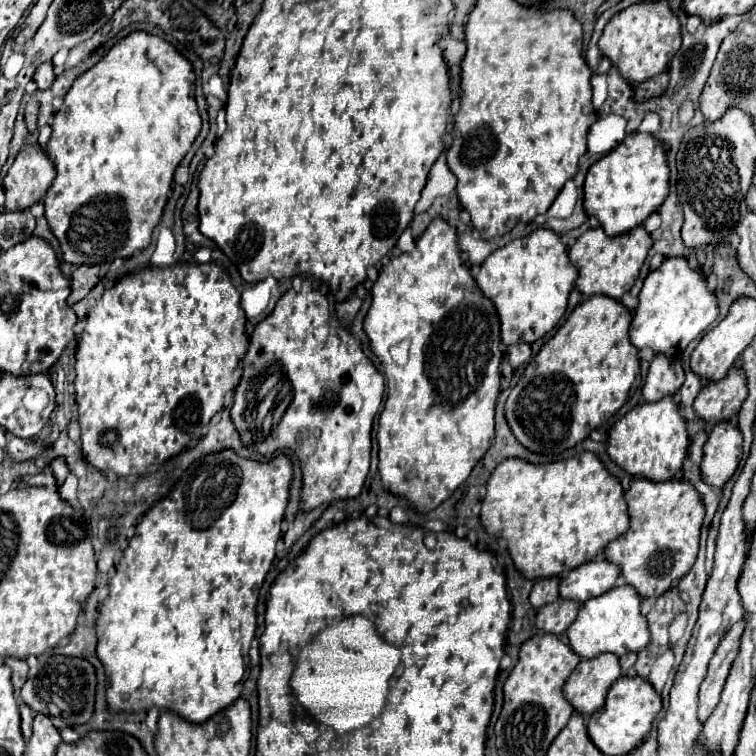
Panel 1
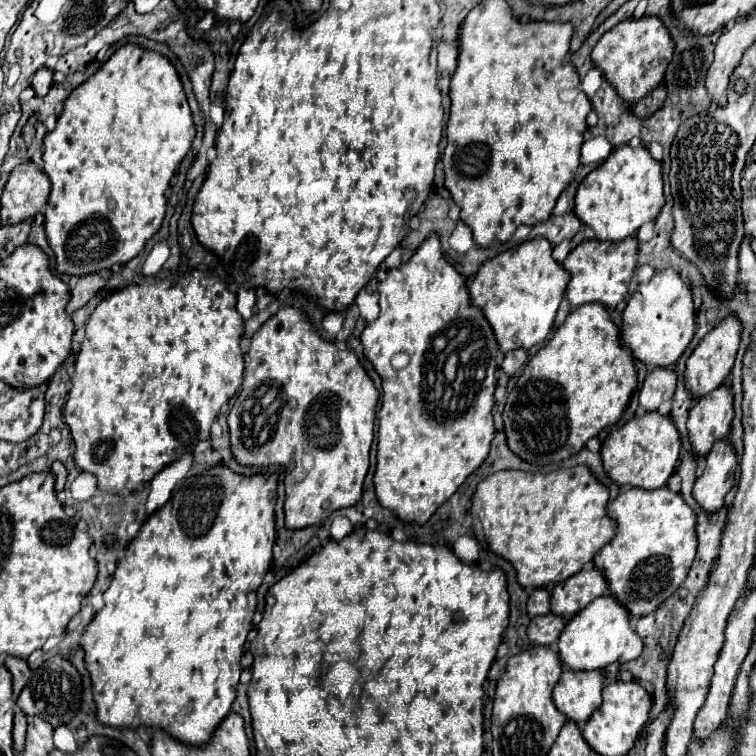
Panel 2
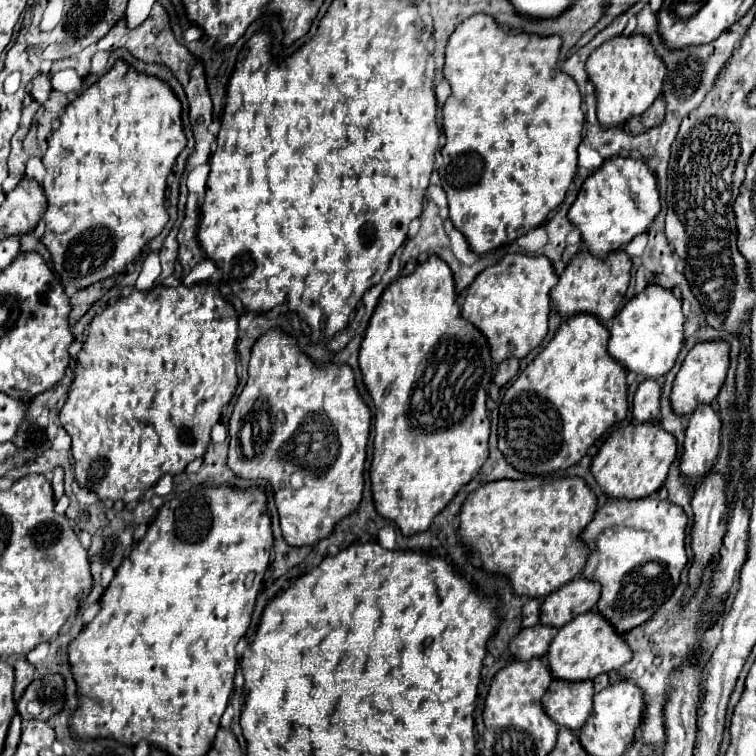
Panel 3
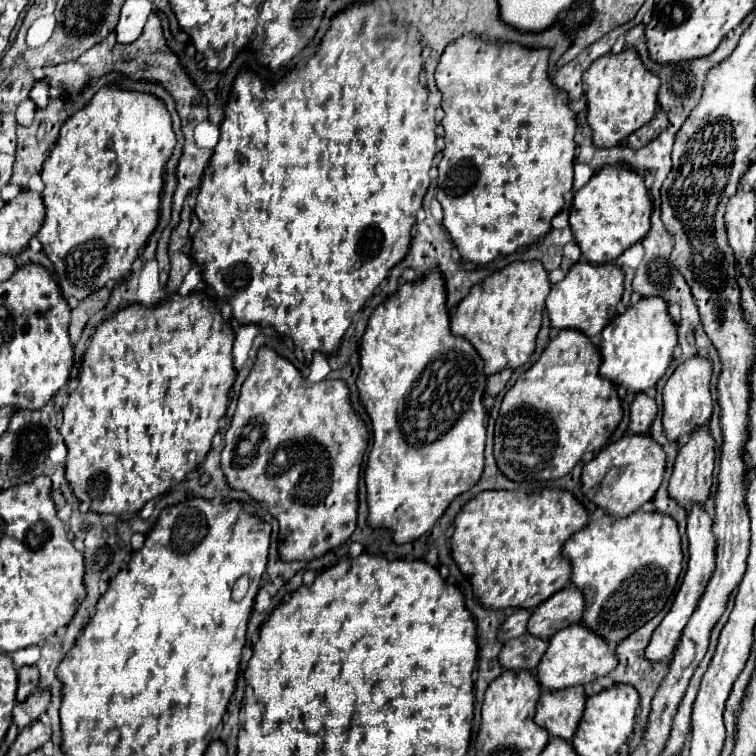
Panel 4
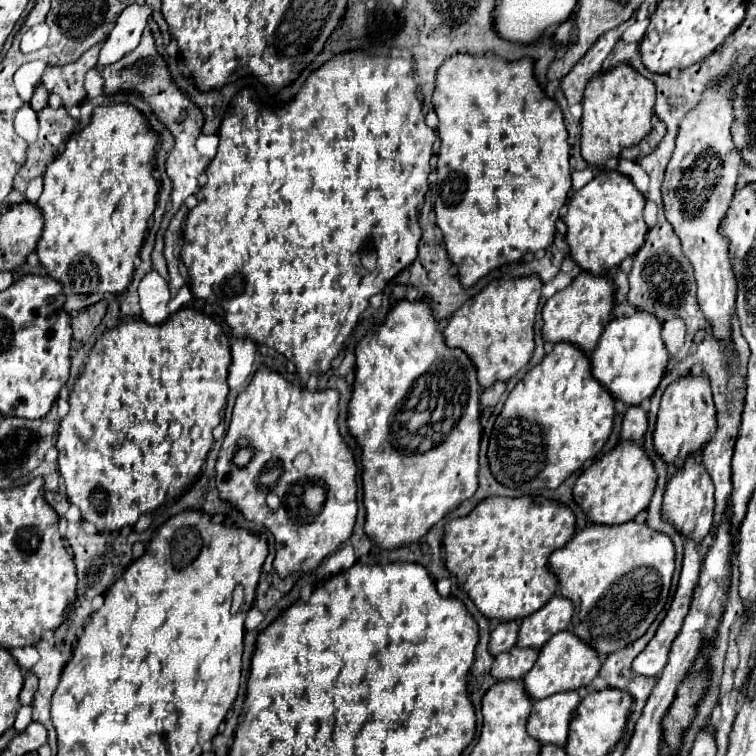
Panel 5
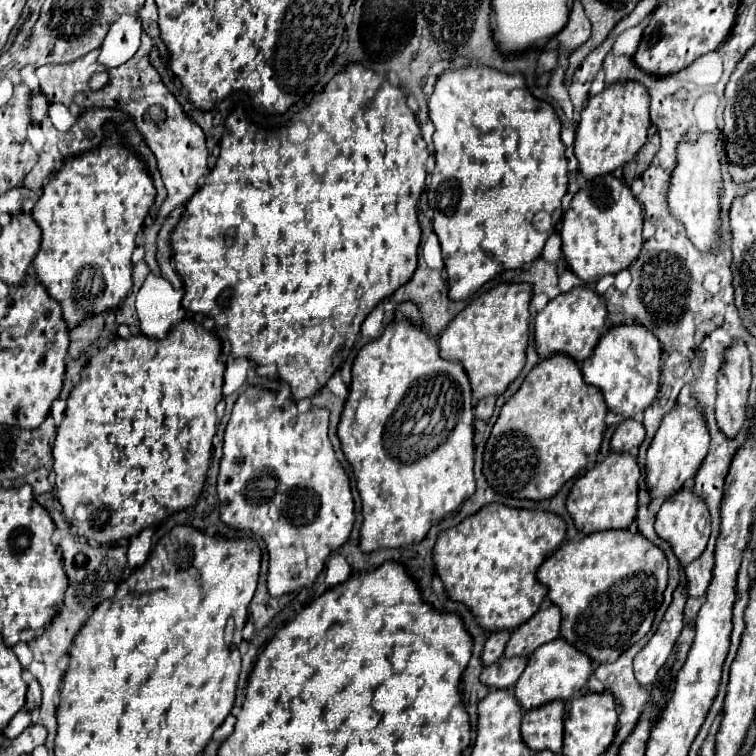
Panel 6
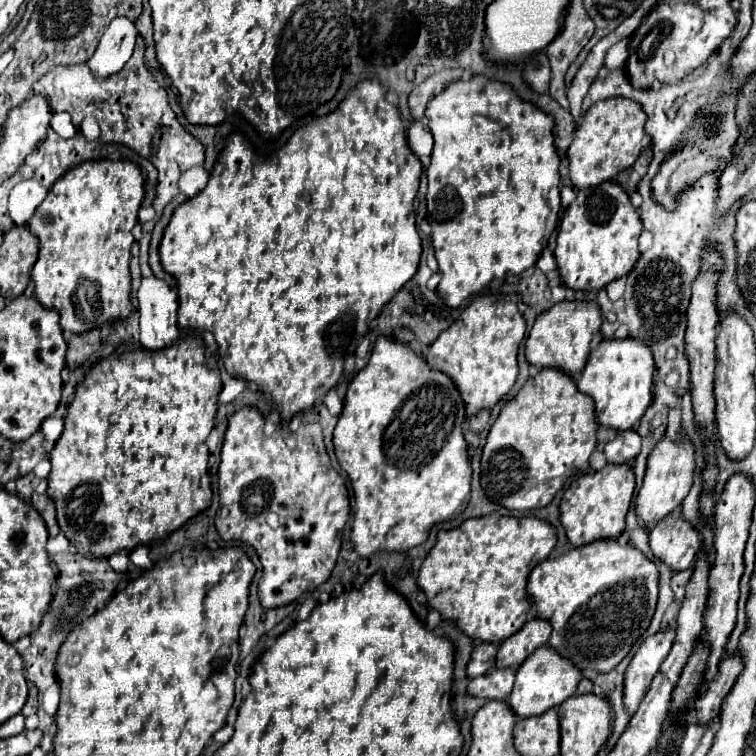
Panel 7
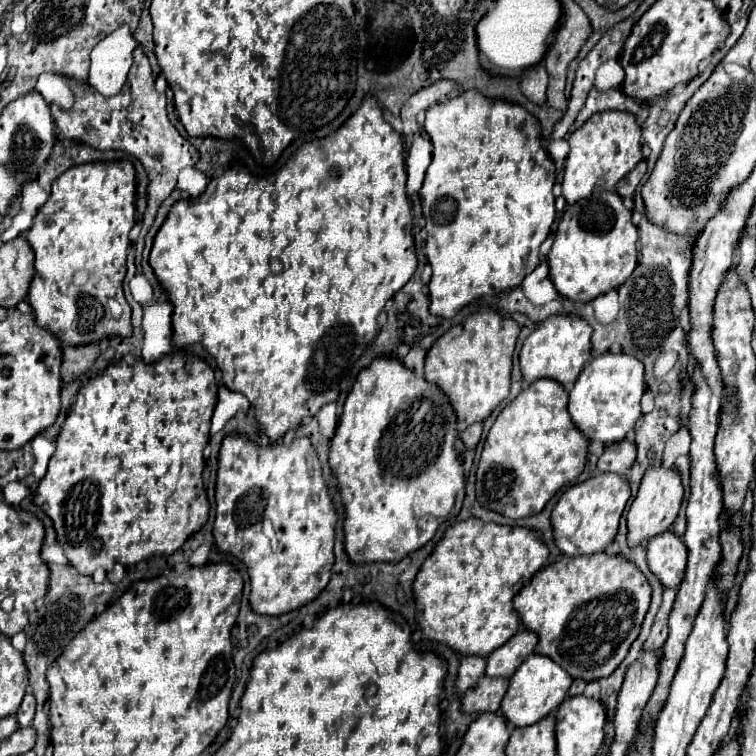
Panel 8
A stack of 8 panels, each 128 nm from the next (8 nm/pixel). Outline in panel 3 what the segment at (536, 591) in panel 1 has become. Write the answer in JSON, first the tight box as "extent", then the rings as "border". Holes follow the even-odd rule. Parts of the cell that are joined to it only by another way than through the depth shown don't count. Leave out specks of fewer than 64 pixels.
{"extent":[522,598,542,628],"border":[[[528,598],[526,600],[526,604],[524,604],[524,608],[522,608],[522,626],[526,628],[526,626],[532,626],[532,624],[538,624],[540,620],[540,606],[542,606],[542,602],[536,598]]]}

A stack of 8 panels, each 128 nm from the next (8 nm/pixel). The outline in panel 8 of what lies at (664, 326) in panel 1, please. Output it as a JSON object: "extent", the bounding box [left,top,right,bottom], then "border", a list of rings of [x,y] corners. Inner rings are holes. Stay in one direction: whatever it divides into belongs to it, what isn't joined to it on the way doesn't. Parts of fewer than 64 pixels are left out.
{"extent":[568,352,644,444],"border":[[[604,352],[600,356],[594,356],[590,364],[584,366],[570,392],[568,410],[574,424],[584,432],[586,438],[612,444],[626,438],[628,430],[632,430],[636,420],[642,416],[640,398],[644,392],[644,364],[624,352]]]}

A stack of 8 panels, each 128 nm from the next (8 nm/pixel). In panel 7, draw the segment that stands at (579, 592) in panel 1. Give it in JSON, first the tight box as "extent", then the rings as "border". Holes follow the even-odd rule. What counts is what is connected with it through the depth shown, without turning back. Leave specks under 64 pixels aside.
{"extent":[496,618,552,668],"border":[[[540,618],[528,620],[520,632],[512,634],[512,638],[506,638],[496,654],[496,666],[498,668],[518,668],[528,654],[532,654],[536,648],[544,646],[552,634],[550,622],[544,622]]]}

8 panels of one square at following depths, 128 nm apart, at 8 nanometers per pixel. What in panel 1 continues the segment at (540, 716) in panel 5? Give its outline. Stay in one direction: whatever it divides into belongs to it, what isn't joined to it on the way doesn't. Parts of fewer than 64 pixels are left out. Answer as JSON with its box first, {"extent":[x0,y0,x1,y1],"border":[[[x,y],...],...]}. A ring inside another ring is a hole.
{"extent":[564,654,620,716],"border":[[[598,654],[576,666],[564,684],[564,694],[576,712],[590,716],[604,704],[608,688],[620,676],[620,660],[614,654]]]}

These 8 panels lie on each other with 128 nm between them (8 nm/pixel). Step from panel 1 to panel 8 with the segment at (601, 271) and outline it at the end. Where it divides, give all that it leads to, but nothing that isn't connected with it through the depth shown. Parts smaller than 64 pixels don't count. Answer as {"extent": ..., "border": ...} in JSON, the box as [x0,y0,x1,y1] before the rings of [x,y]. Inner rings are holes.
{"extent":[520,314,592,388],"border":[[[576,314],[548,316],[524,340],[524,346],[520,350],[520,368],[524,378],[528,382],[534,382],[538,378],[552,378],[552,380],[558,380],[564,388],[574,386],[576,378],[582,372],[582,366],[592,358],[590,338],[592,338],[592,328],[582,316],[576,316]]]}

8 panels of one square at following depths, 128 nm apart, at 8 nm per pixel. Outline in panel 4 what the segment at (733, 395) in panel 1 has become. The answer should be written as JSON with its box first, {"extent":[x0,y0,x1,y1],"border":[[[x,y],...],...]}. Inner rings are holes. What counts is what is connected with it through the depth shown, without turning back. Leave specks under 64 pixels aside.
{"extent":[668,426,714,506],"border":[[[700,426],[700,430],[696,430],[696,434],[690,434],[686,444],[682,444],[678,452],[668,494],[682,506],[696,502],[704,504],[712,486],[712,470],[714,438],[708,426]]]}

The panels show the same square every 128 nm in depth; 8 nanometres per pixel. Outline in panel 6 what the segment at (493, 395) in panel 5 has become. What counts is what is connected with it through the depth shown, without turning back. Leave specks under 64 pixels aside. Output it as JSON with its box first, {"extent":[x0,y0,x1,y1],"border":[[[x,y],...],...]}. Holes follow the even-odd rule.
{"extent":[476,396,496,420],"border":[[[488,396],[488,398],[482,398],[478,404],[476,404],[476,418],[480,420],[490,420],[492,412],[494,412],[494,404],[496,404],[496,396]]]}

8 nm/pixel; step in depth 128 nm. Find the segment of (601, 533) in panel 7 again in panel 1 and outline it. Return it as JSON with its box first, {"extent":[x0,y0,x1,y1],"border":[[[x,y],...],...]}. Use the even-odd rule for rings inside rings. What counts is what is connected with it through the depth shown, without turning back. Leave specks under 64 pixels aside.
{"extent":[606,396,688,482],"border":[[[674,396],[662,398],[660,402],[642,402],[634,406],[608,432],[606,450],[610,458],[632,476],[644,476],[656,482],[674,478],[674,474],[682,470],[682,462],[688,454],[688,432]]]}

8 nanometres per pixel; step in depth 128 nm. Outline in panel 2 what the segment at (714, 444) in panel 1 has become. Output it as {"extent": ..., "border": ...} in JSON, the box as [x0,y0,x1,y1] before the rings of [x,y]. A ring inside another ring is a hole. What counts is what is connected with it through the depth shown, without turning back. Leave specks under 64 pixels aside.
{"extent":[694,440,738,512],"border":[[[720,440],[706,456],[706,466],[694,484],[694,498],[706,512],[716,512],[724,506],[726,494],[734,486],[734,470],[738,458],[730,440]]]}

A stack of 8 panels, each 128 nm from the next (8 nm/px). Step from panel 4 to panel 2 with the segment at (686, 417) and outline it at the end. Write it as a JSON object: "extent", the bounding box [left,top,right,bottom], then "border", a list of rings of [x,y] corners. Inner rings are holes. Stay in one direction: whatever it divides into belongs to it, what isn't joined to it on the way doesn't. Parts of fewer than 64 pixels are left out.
{"extent":[686,314,742,398],"border":[[[728,314],[712,332],[708,332],[702,342],[694,348],[692,356],[686,362],[686,388],[692,392],[692,396],[700,398],[716,390],[722,382],[726,382],[732,366],[736,352],[740,348],[740,336],[742,336],[742,322],[738,320],[736,314]]]}

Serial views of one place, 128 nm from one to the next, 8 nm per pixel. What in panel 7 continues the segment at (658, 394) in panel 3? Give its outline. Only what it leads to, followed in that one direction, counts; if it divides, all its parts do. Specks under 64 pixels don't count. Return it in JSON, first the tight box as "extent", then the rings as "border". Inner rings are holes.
{"extent":[604,430,640,462],"border":[[[624,430],[624,434],[616,434],[614,440],[610,440],[604,448],[606,460],[608,462],[632,462],[636,458],[636,454],[640,452],[640,434],[636,430]]]}

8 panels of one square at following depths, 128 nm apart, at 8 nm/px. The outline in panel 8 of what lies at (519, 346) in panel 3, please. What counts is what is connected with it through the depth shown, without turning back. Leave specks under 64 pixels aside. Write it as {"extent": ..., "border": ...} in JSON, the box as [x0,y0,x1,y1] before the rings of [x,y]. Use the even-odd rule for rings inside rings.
{"extent":[424,306,520,430],"border":[[[484,306],[466,316],[464,322],[452,326],[428,350],[424,376],[430,382],[440,384],[444,394],[450,398],[458,416],[458,430],[464,430],[478,420],[486,420],[490,412],[508,396],[512,354],[518,334],[520,326],[514,318],[502,316],[492,306]]]}

